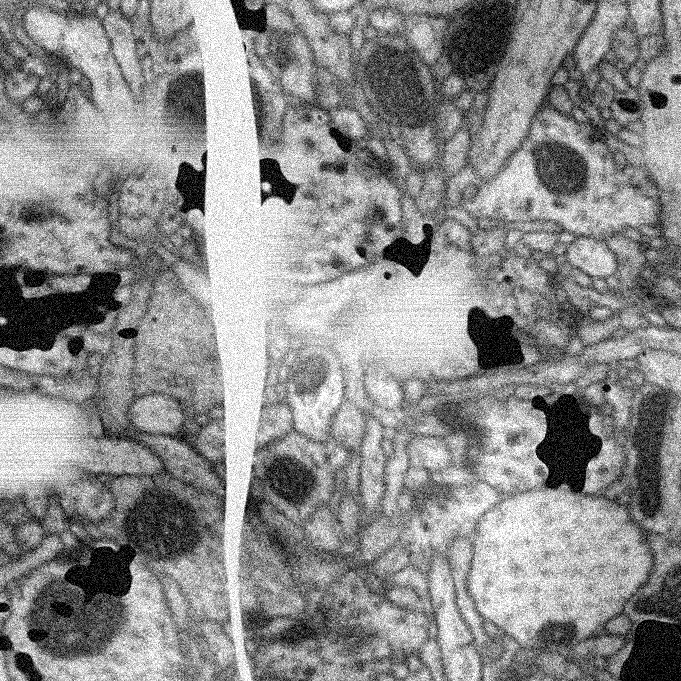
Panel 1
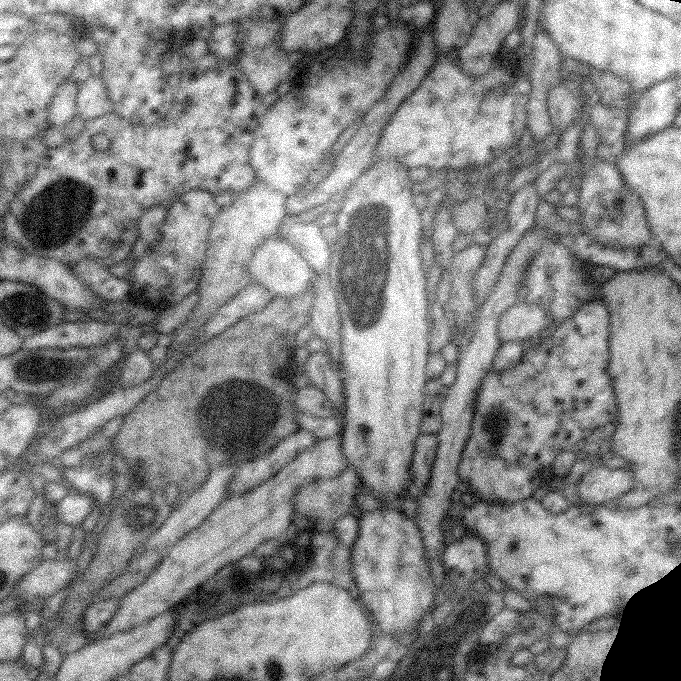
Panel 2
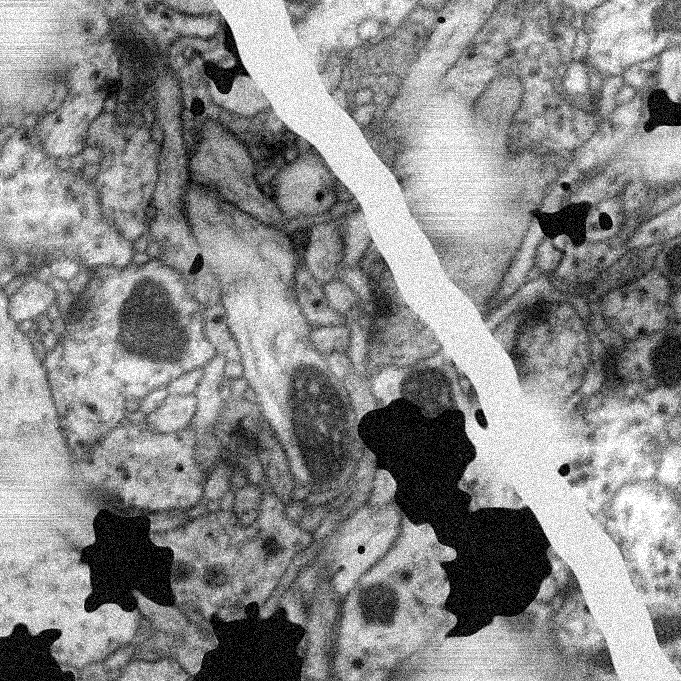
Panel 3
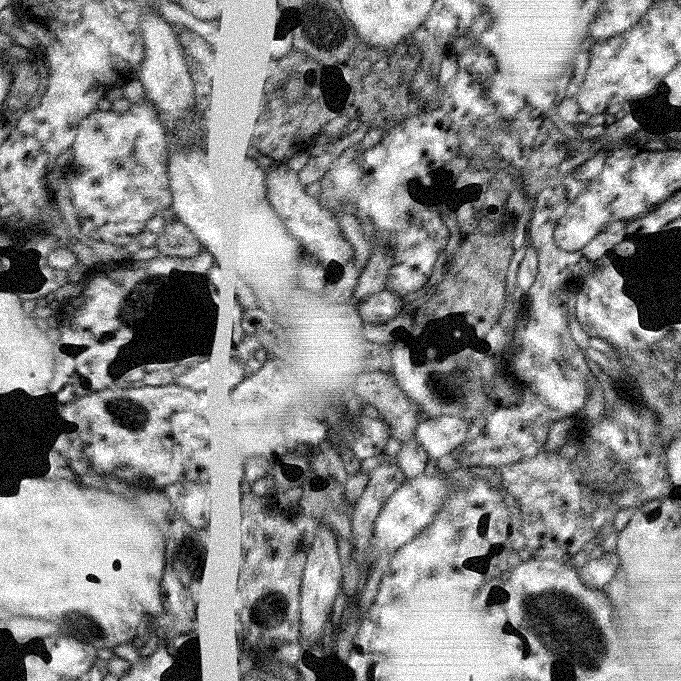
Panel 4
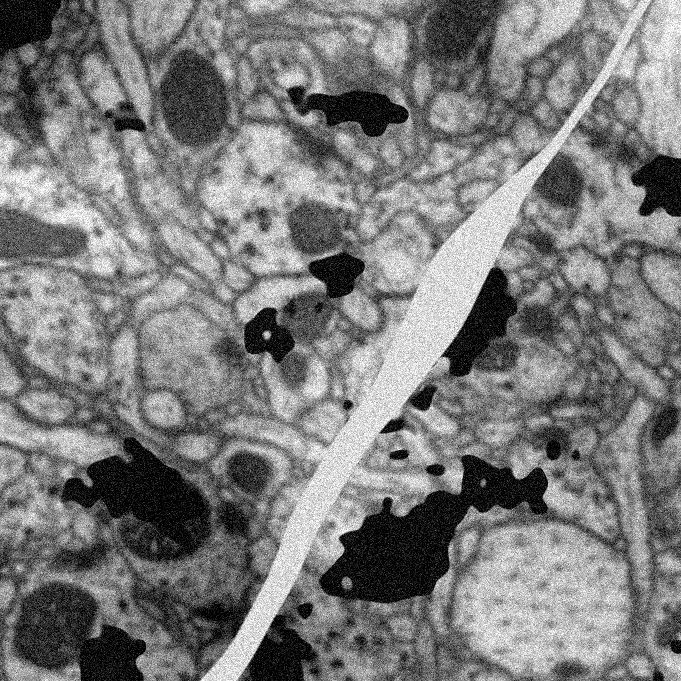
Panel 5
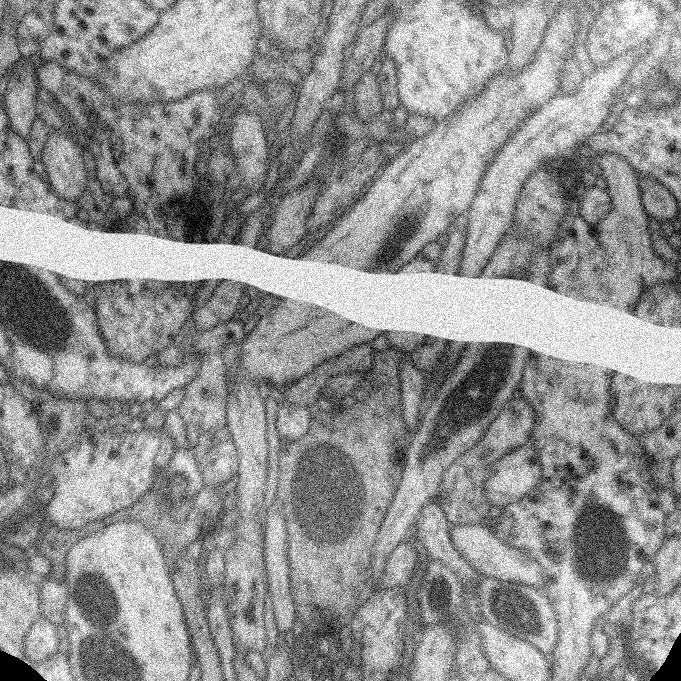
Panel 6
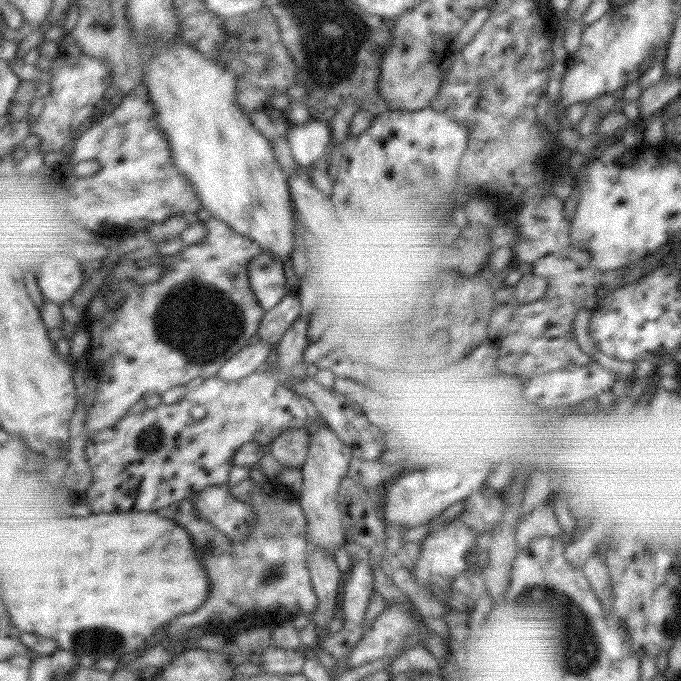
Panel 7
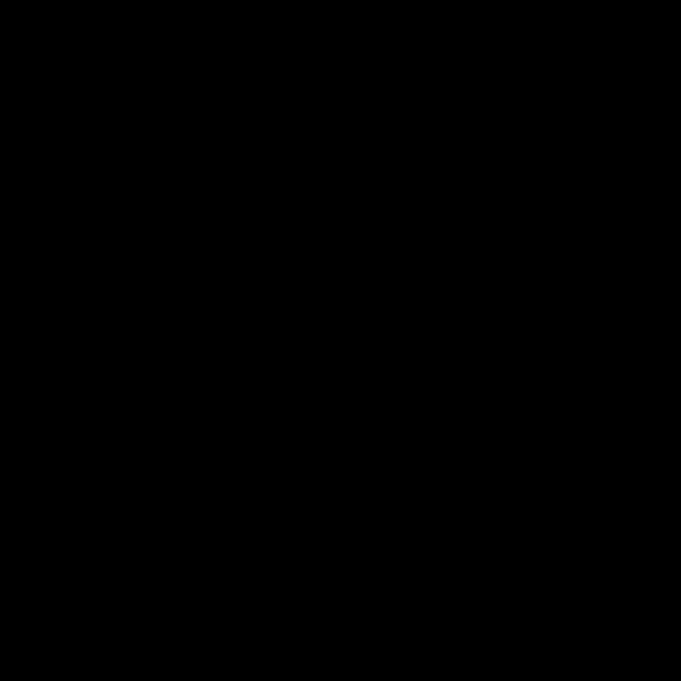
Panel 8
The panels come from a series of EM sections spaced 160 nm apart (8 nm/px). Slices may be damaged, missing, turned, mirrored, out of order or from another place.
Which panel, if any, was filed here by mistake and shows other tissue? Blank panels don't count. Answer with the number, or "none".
none

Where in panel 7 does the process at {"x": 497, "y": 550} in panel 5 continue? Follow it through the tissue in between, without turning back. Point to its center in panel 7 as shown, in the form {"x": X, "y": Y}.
{"x": 100, "y": 579}

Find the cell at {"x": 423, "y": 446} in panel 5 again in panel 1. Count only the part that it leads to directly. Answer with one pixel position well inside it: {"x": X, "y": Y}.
{"x": 383, "y": 390}

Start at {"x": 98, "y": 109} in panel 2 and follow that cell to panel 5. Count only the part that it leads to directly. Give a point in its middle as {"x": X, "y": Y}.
{"x": 1, "y": 375}

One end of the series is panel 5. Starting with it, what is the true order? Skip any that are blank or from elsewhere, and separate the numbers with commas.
5, 1, 7, 4, 3, 2, 6

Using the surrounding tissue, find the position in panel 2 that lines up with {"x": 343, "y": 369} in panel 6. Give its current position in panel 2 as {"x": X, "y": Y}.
{"x": 329, "y": 337}

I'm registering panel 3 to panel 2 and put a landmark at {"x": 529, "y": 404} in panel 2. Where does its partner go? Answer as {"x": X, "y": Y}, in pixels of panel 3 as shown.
{"x": 114, "y": 354}

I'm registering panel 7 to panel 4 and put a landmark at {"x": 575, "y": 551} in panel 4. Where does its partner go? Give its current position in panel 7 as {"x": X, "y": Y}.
{"x": 551, "y": 539}

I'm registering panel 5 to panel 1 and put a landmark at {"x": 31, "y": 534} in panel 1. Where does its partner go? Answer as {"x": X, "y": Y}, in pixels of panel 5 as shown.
{"x": 40, "y": 533}

